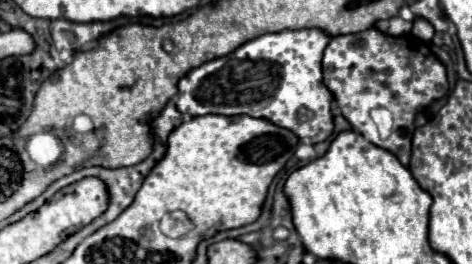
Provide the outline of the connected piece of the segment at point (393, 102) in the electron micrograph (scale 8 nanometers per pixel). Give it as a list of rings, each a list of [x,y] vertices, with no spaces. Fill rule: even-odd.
[[[376,26],[364,30],[360,36],[346,34],[332,38],[324,50],[322,76],[326,88],[334,94],[340,112],[350,122],[350,126],[368,142],[396,154],[404,166],[408,166],[410,160],[416,114],[428,108],[432,102],[444,98],[448,92],[446,68],[432,54],[426,42],[412,34],[390,36]],[[376,106],[388,108],[396,120],[396,128],[386,140],[380,140],[378,130],[370,120],[370,110]]]

